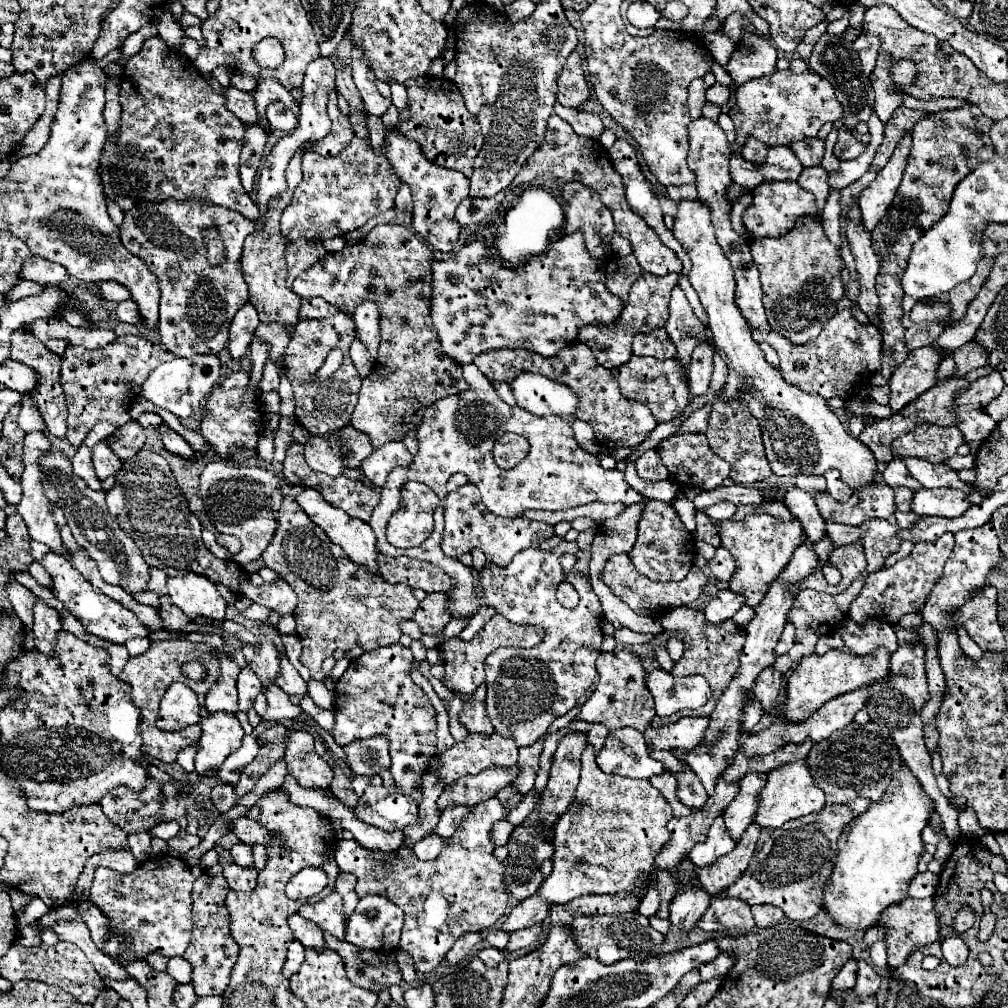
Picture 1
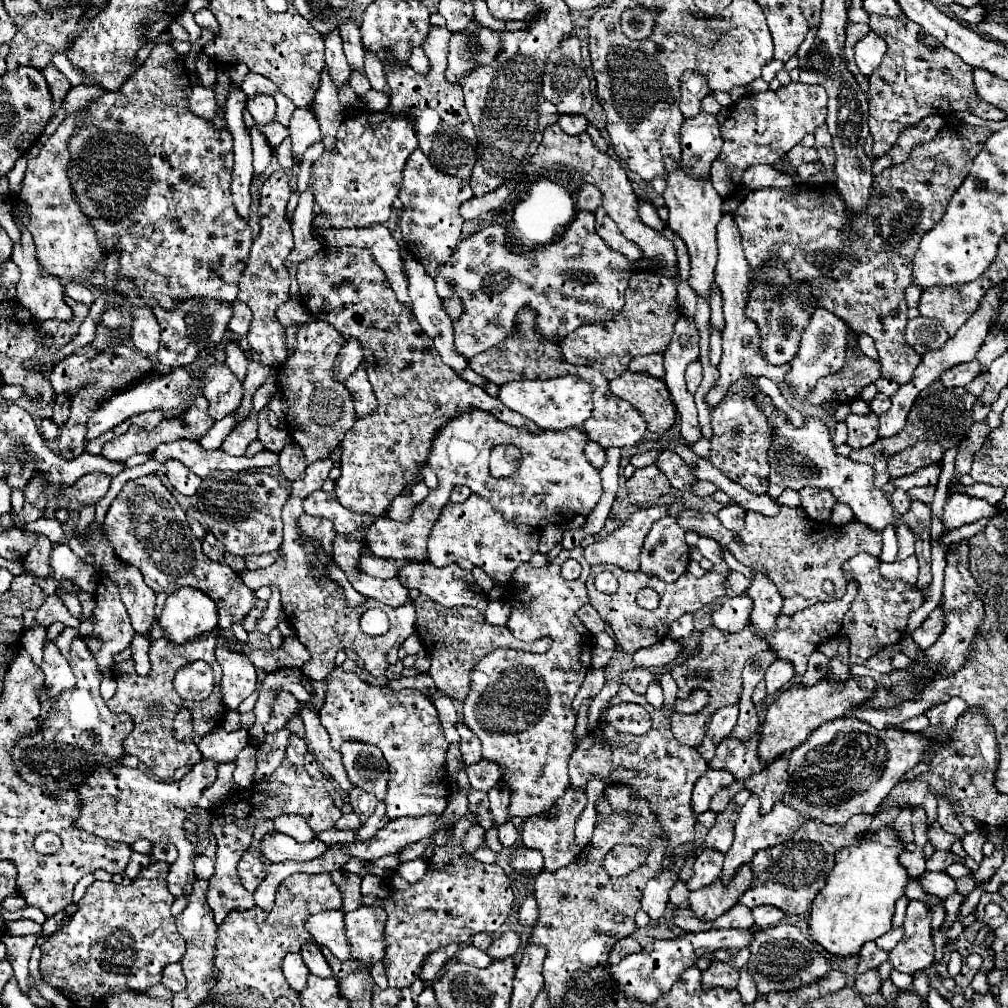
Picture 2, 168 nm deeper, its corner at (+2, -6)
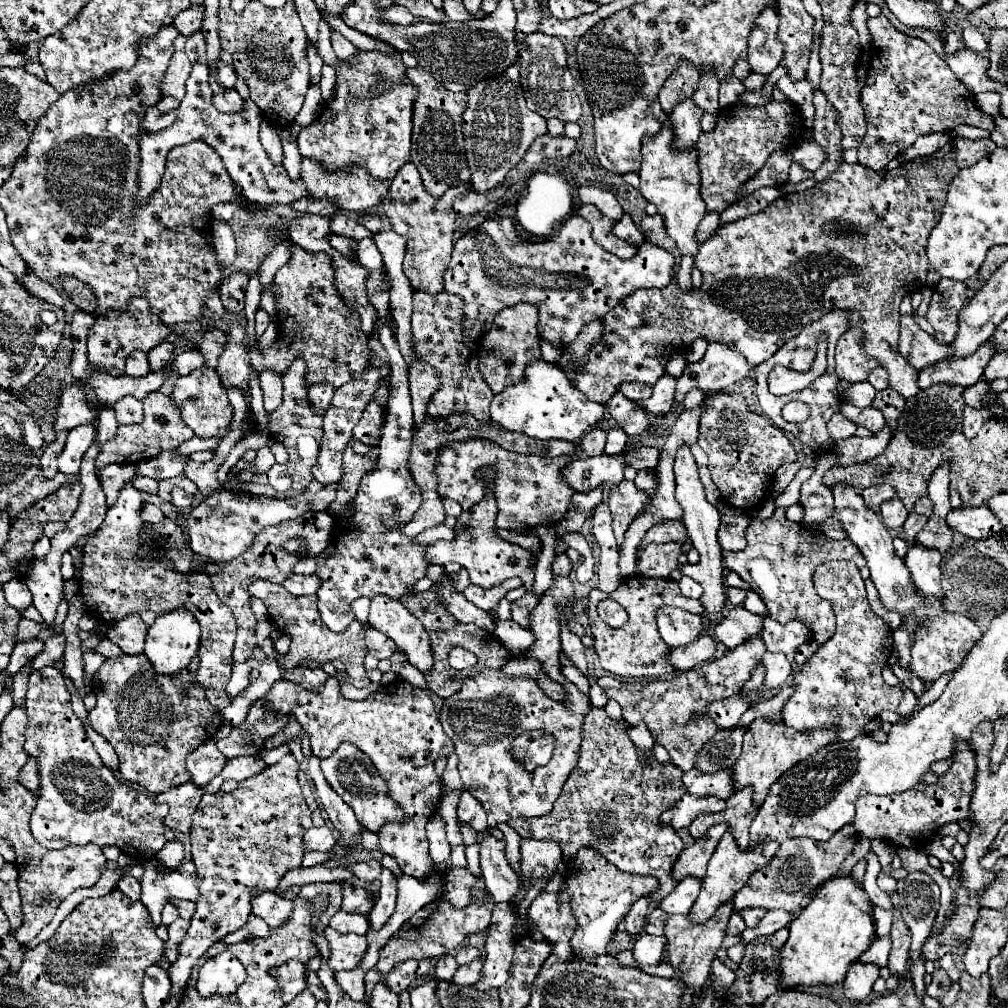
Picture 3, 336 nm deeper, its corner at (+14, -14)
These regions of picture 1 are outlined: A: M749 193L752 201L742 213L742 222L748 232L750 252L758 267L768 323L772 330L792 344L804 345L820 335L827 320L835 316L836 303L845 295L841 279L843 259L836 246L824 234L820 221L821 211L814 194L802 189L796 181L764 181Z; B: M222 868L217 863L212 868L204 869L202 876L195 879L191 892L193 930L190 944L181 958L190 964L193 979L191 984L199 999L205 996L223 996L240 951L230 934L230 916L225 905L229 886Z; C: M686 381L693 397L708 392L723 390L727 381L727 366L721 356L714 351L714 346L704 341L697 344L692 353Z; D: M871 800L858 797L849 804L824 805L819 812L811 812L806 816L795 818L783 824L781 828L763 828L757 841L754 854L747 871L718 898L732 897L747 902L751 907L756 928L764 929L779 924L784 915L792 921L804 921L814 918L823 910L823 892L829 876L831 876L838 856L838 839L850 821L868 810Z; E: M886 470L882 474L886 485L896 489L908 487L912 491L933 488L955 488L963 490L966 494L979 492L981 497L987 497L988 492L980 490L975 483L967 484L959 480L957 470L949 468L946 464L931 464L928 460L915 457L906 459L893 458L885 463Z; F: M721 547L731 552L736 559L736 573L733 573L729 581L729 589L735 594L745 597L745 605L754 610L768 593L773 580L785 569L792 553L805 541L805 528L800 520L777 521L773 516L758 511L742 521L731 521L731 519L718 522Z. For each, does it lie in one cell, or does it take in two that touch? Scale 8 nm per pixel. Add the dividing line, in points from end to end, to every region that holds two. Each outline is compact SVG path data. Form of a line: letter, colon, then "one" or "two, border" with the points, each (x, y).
A: two, border (819, 219), (804, 217), (783, 235), (759, 237), (750, 240)
B: one
C: two, border (715, 353), (712, 356), (712, 372), (709, 386)
D: two, border (750, 906), (752, 904), (772, 903), (779, 907), (784, 914)
E: two, border (903, 459), (905, 468), (921, 486)
F: one

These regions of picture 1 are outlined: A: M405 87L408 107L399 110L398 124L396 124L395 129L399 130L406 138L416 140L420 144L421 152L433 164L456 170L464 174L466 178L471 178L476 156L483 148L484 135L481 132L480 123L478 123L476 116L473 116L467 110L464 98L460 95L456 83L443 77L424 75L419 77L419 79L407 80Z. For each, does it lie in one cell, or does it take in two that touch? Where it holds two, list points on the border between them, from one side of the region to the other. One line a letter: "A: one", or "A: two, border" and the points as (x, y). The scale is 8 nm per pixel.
A: one

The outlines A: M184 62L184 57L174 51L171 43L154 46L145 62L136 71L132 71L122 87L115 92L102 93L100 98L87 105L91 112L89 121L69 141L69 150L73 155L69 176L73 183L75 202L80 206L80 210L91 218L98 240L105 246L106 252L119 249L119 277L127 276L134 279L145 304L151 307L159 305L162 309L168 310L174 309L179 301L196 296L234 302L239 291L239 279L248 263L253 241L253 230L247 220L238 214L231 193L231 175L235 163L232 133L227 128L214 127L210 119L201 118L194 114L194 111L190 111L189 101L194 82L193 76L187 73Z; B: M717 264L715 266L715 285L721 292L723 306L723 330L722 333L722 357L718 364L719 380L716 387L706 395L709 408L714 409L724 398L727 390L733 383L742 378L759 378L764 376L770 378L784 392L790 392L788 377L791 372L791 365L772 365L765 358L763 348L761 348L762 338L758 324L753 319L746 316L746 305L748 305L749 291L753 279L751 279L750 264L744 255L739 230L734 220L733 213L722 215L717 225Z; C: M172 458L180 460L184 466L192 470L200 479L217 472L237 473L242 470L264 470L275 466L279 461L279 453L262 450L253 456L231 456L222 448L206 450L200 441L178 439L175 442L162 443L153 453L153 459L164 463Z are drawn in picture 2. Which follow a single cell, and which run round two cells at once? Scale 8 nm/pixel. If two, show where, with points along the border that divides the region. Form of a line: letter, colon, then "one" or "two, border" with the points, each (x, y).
A: one
B: one
C: one

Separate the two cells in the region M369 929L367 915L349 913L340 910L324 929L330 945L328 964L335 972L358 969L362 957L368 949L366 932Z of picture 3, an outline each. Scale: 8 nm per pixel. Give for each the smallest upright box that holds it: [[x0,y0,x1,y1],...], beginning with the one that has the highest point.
[[329,910,369,935],[323,927,368,972]]

